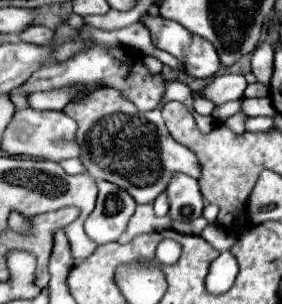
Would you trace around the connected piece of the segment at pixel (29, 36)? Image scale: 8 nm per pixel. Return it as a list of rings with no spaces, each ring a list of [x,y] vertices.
[[[32,25],[26,31],[22,31],[22,35],[20,35],[20,39],[30,45],[50,45],[52,37],[54,37],[54,31],[44,25]]]

